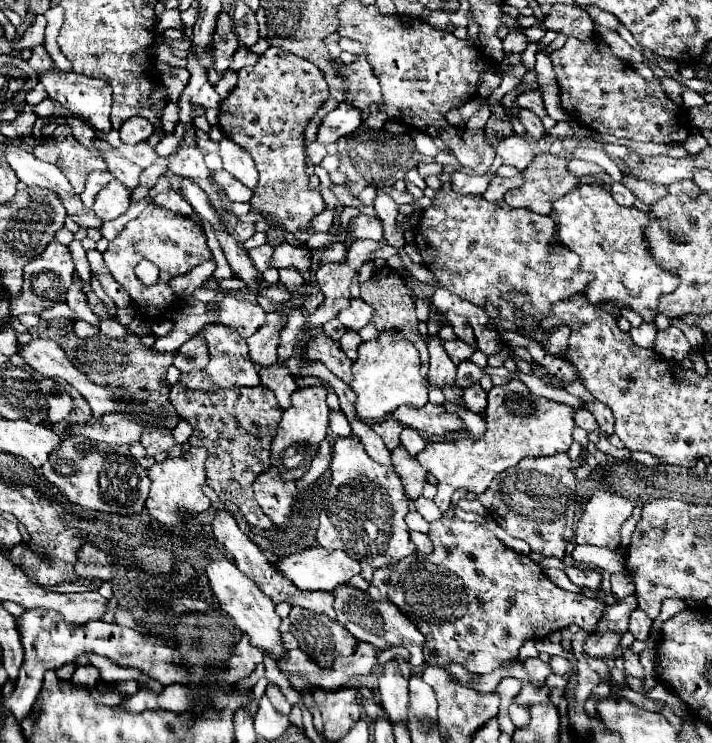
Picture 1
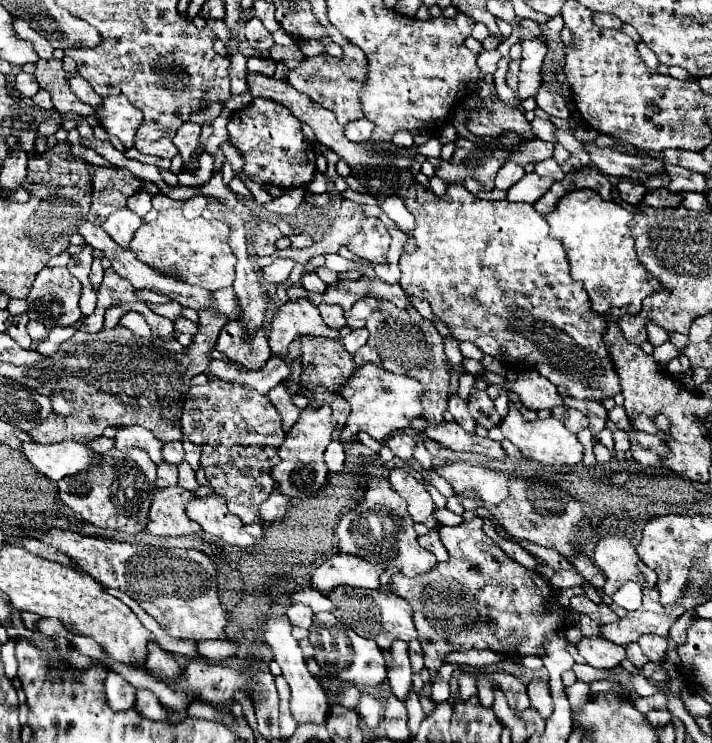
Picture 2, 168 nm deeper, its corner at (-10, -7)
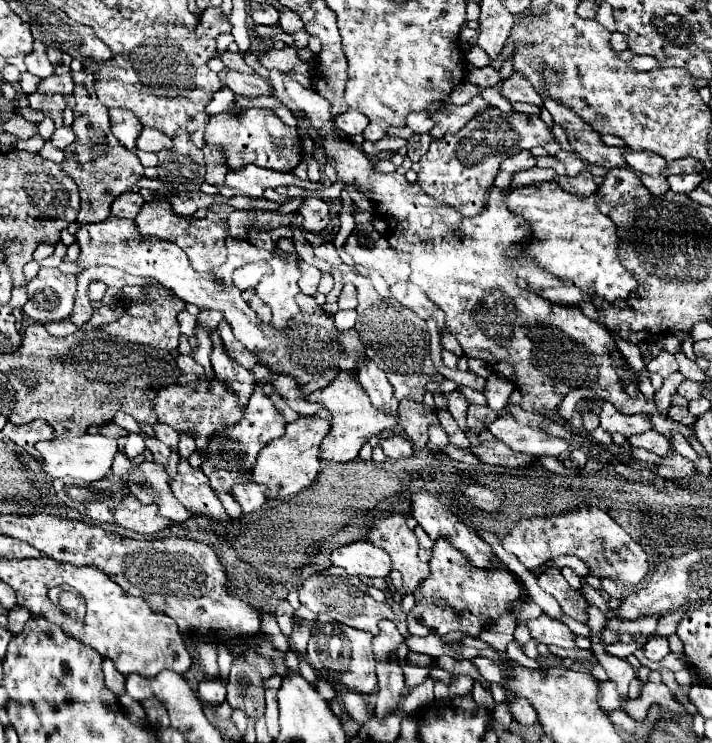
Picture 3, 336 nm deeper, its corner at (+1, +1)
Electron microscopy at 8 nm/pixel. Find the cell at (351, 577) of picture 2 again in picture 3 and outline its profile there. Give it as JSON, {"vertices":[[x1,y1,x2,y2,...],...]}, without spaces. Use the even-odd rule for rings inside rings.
{"vertices":[[358,541,338,547,332,555,332,563,346,569,348,575,356,577,388,577,392,561,388,553,370,541]]}

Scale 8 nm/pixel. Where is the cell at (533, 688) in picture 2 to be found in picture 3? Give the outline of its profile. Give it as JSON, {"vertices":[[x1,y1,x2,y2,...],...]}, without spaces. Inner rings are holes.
{"vertices":[[514,697,510,703,508,703,508,709,510,709,510,715,514,721,518,721,520,725,528,727,528,725,534,725,536,723,536,711,532,709,532,705,528,701,524,701,522,697]]}

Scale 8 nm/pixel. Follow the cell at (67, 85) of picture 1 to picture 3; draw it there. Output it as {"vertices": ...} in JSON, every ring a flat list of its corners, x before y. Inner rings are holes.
{"vertices":[[110,109,110,123,112,123,112,133,116,139,130,151,136,149,136,137,140,137,140,121,136,115,128,109]]}

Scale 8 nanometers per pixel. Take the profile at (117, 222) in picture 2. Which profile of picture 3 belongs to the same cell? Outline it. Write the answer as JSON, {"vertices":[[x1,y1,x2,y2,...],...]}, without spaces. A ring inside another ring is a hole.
{"vertices":[[108,217,102,223,82,225,74,235,80,245,80,271,86,271,92,265,110,265,120,271,138,277,150,277,172,289,186,303,196,305,198,309,214,309,224,315,230,323,236,339,256,353,258,363,268,367,270,371,292,375,304,395,318,391,334,381,334,373,345,371,357,377,358,361,366,357,365,346,355,329,338,331,334,327,334,319,330,313,298,313,288,321,284,329,274,329,270,323,262,323,258,315,250,309,250,305,242,299,242,293,230,285,224,285,212,273,196,273,186,257,186,253,170,243,160,241,158,237,140,237,136,233,134,221,122,221,116,217]]}

